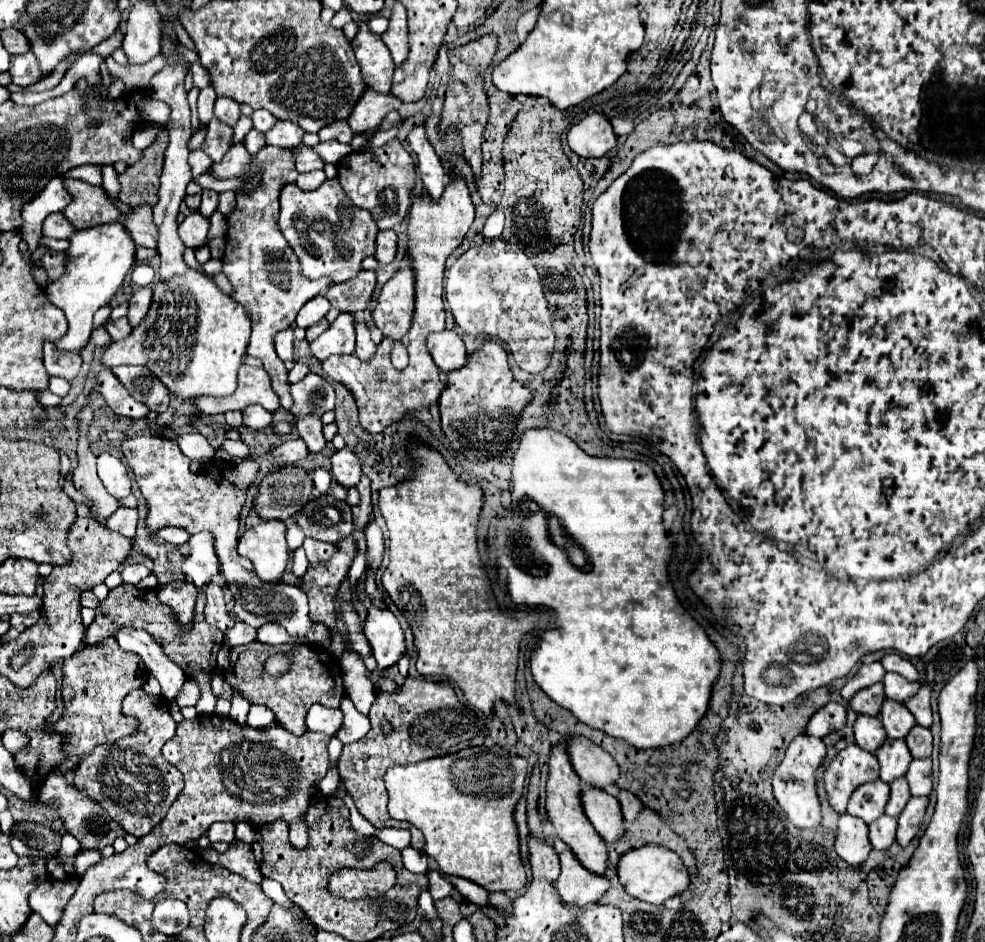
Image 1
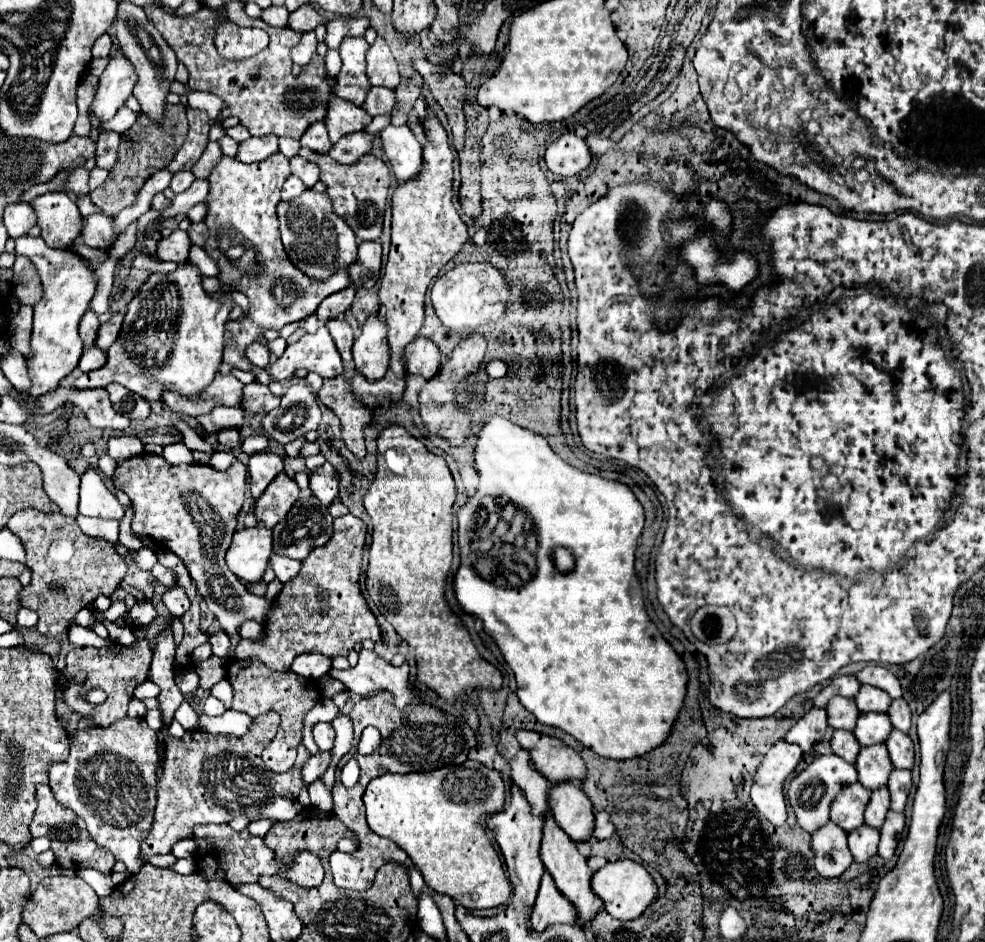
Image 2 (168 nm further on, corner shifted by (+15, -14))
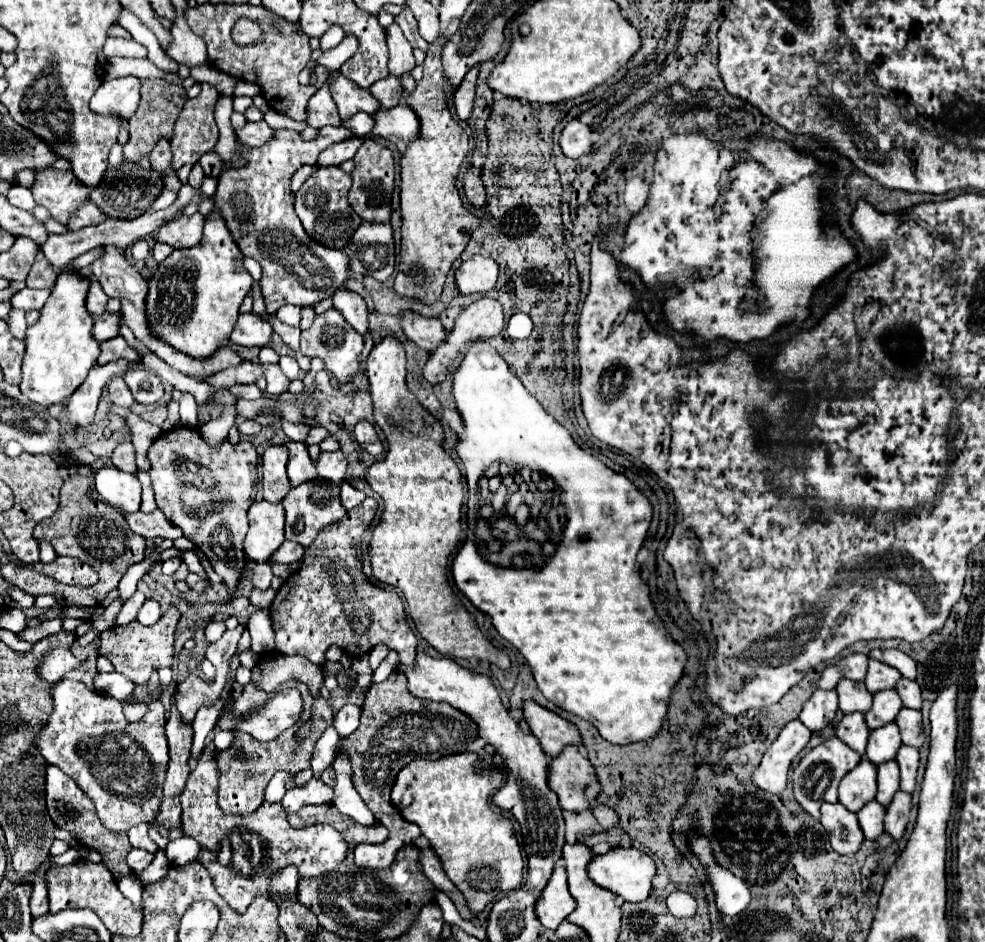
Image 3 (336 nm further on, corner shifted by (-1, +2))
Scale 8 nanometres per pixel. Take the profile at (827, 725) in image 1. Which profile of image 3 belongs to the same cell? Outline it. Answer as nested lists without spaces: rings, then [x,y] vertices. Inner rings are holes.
[[[814,690],[800,712],[800,722],[812,732],[824,730],[838,712],[838,694],[834,690]]]

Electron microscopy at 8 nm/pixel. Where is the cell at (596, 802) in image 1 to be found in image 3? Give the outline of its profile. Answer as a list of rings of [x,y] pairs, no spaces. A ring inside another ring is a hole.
[[[566,746],[560,756],[552,758],[548,782],[558,794],[560,806],[570,812],[590,810],[600,794],[600,782],[592,764],[574,746]]]

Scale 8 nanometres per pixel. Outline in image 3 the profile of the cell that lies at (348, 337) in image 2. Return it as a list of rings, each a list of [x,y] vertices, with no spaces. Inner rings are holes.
[[[338,290],[334,292],[332,300],[334,300],[334,308],[346,318],[346,322],[360,336],[364,336],[368,332],[368,308],[366,308],[364,298],[350,290]]]

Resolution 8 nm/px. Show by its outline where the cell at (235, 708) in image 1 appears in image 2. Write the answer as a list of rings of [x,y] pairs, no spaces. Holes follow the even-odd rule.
[[[228,680],[224,682],[218,682],[214,688],[212,688],[212,696],[216,696],[218,700],[222,700],[226,704],[226,708],[232,706],[232,686]]]

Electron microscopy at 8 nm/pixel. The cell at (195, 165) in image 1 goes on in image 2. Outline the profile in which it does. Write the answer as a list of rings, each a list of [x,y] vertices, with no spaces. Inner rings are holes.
[[[176,172],[176,174],[172,176],[170,188],[172,188],[174,194],[180,194],[180,192],[188,190],[192,182],[194,182],[194,174],[192,174],[192,172]]]

